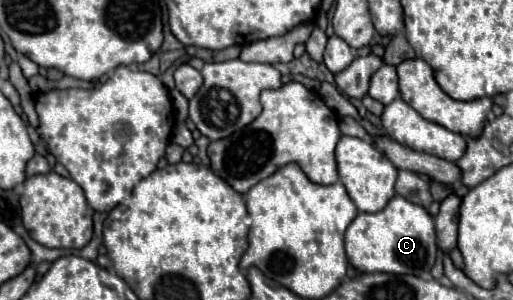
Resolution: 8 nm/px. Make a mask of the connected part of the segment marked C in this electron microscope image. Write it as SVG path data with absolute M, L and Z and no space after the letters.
M394 196L380 212L360 212L348 226L344 242L350 264L360 272L414 274L430 278L430 268L434 266L438 252L434 218L426 208L412 204L402 196Z

